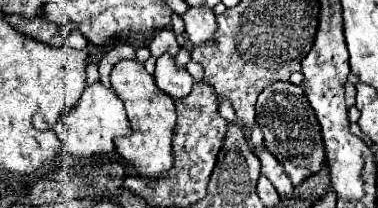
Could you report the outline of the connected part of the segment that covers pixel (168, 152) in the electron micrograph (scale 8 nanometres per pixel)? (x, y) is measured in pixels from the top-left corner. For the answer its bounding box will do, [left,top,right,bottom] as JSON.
[110,59,176,179]

